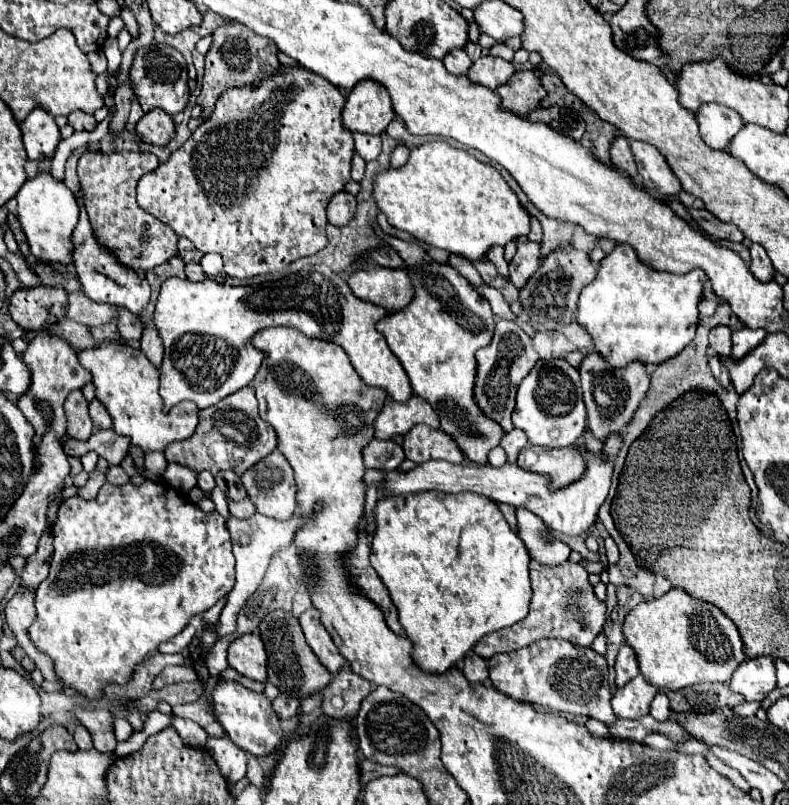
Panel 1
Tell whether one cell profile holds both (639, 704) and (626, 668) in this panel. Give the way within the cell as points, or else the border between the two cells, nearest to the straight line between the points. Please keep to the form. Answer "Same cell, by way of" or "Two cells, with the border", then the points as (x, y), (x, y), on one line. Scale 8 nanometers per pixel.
Two cells, with the border (618, 688), (623, 687), (623, 685), (627, 684), (633, 677), (636, 677), (640, 674)

